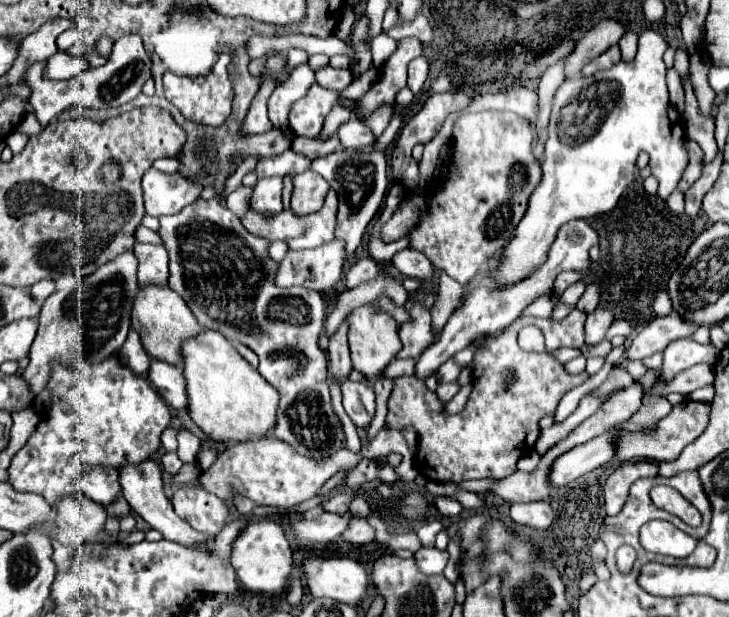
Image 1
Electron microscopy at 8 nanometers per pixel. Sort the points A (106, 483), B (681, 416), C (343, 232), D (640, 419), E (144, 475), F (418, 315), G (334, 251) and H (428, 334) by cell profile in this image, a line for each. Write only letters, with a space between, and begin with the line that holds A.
A
B
C
D
E
F H
G

